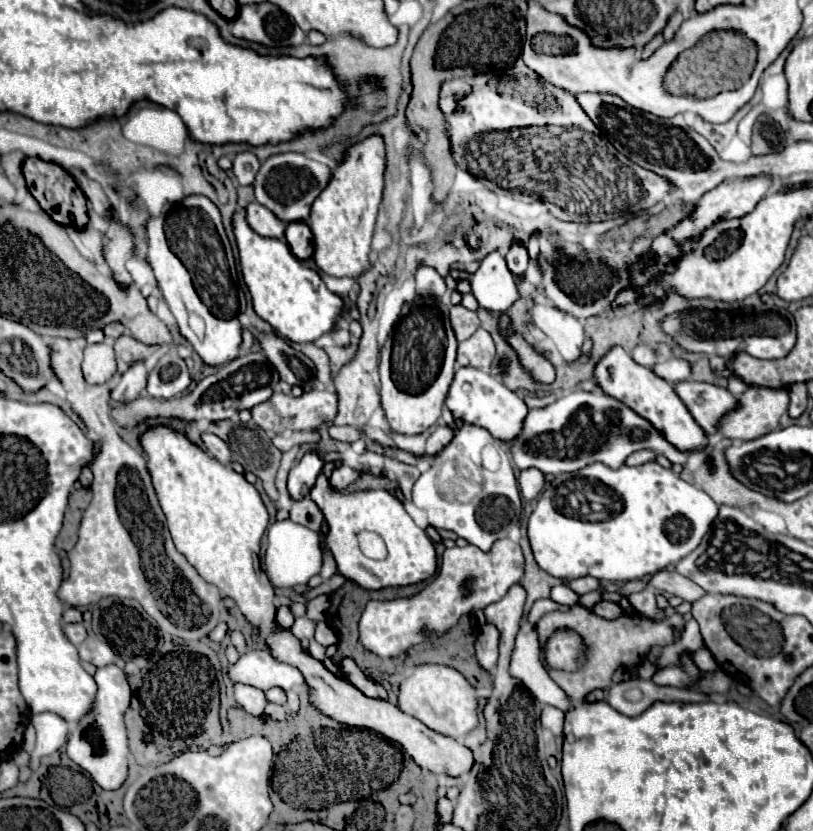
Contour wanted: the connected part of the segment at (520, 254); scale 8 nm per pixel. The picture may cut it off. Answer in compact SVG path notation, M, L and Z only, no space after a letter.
M514 242L510 246L510 250L506 254L506 264L518 276L522 276L526 272L526 268L528 268L528 250L522 242Z

